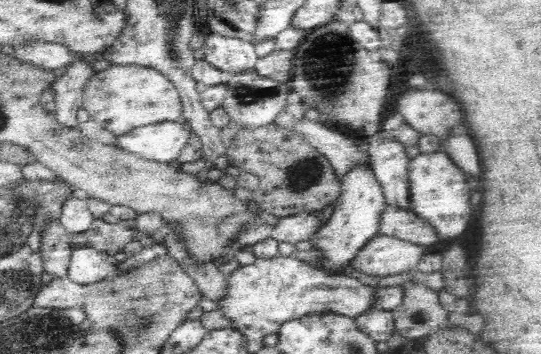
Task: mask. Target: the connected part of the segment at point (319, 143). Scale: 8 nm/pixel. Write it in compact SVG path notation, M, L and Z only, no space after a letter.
M305 117L292 121L290 130L300 135L307 143L316 147L332 163L339 179L342 173L357 159L365 159L364 140L345 136L334 125L324 124Z

